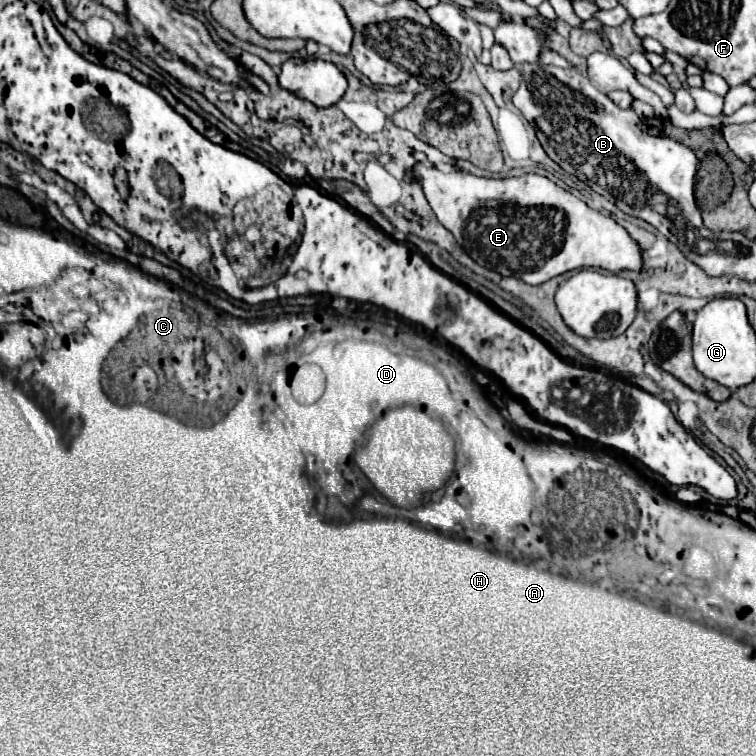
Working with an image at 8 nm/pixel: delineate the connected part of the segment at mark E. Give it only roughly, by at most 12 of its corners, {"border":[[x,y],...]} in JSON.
{"border":[[414,164],[480,266],[526,284],[644,266],[612,216],[546,176]]}

